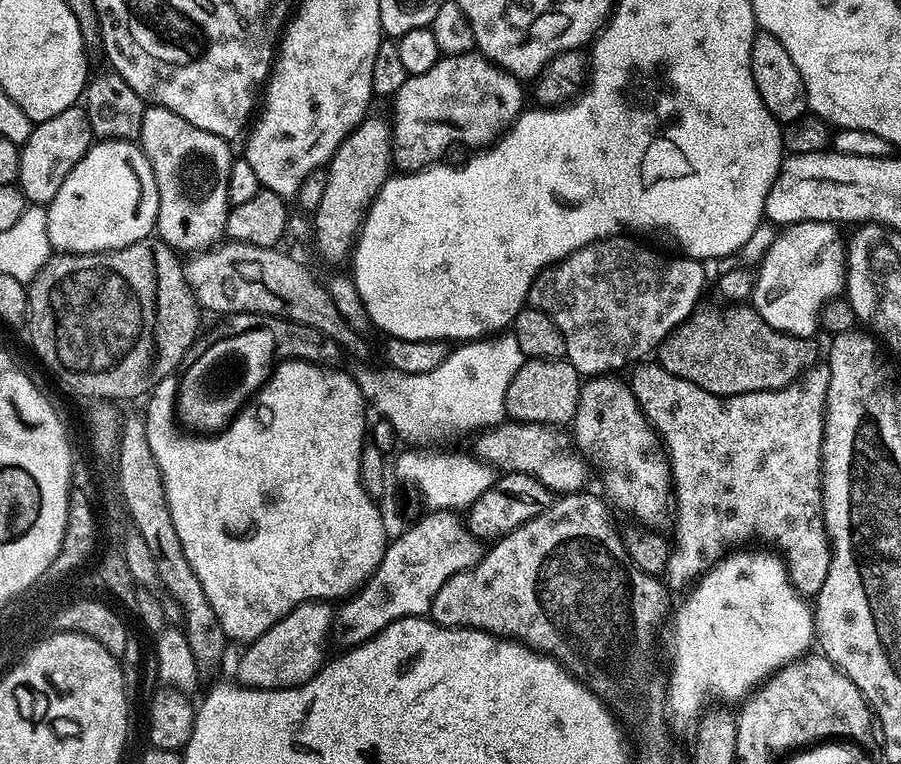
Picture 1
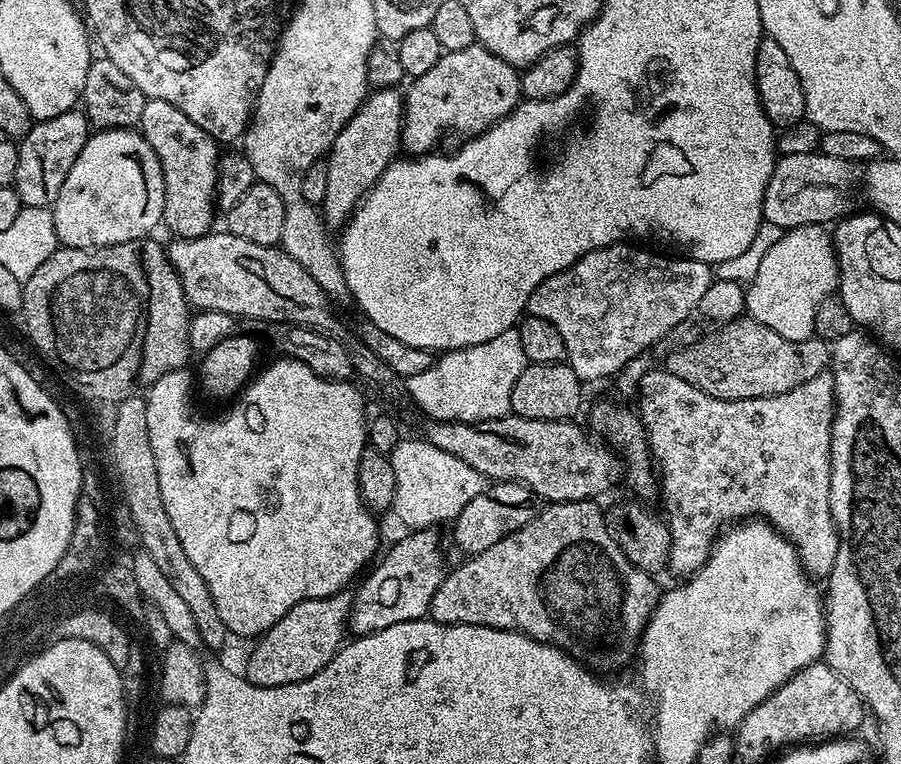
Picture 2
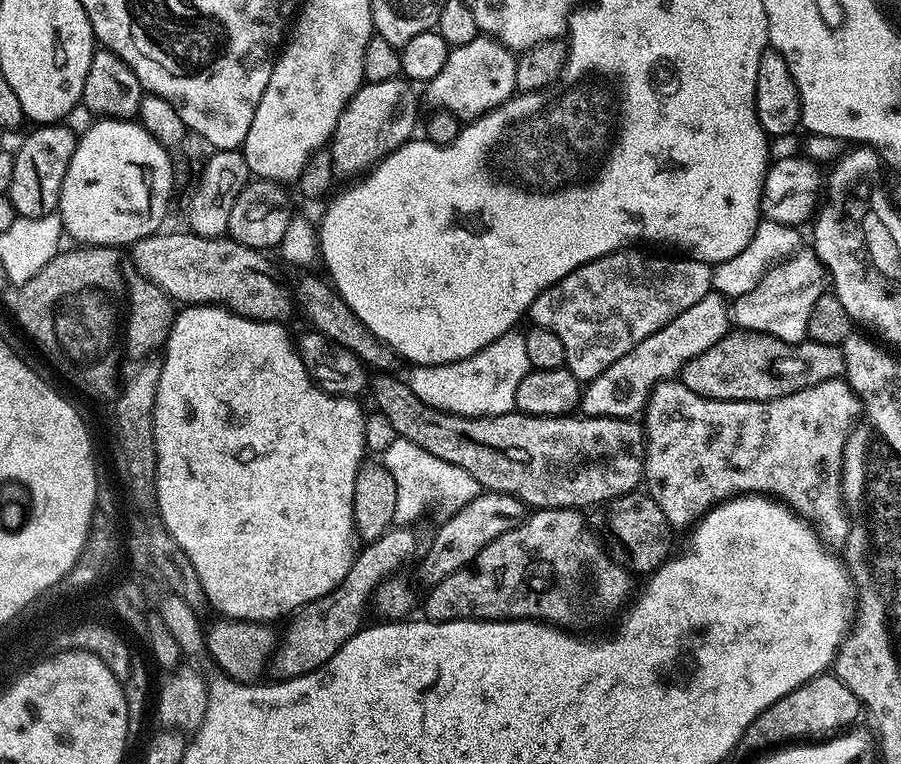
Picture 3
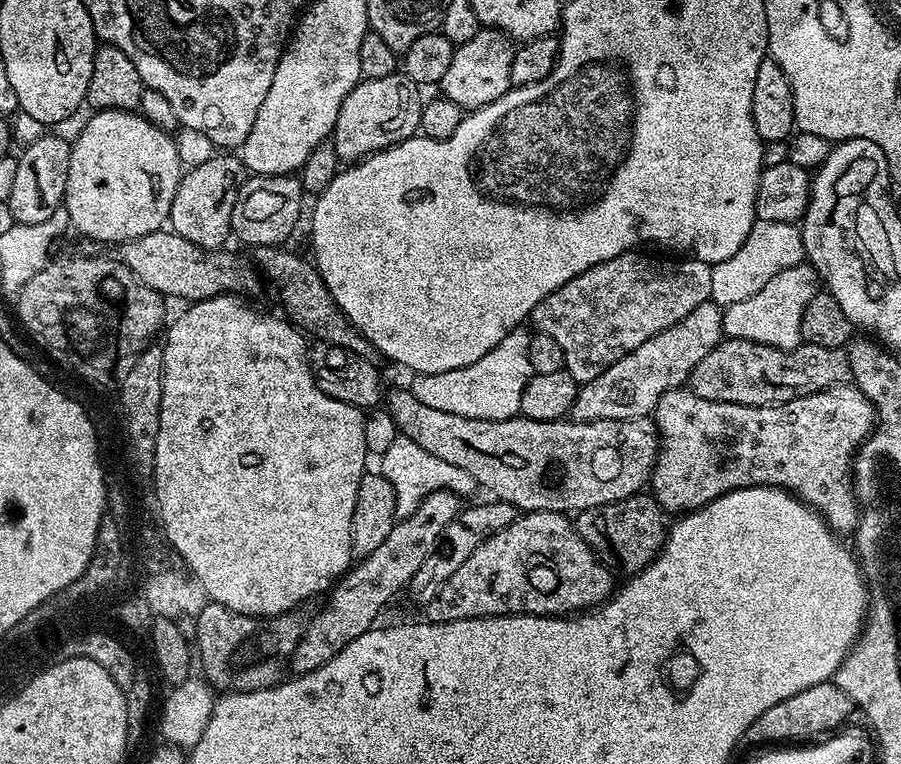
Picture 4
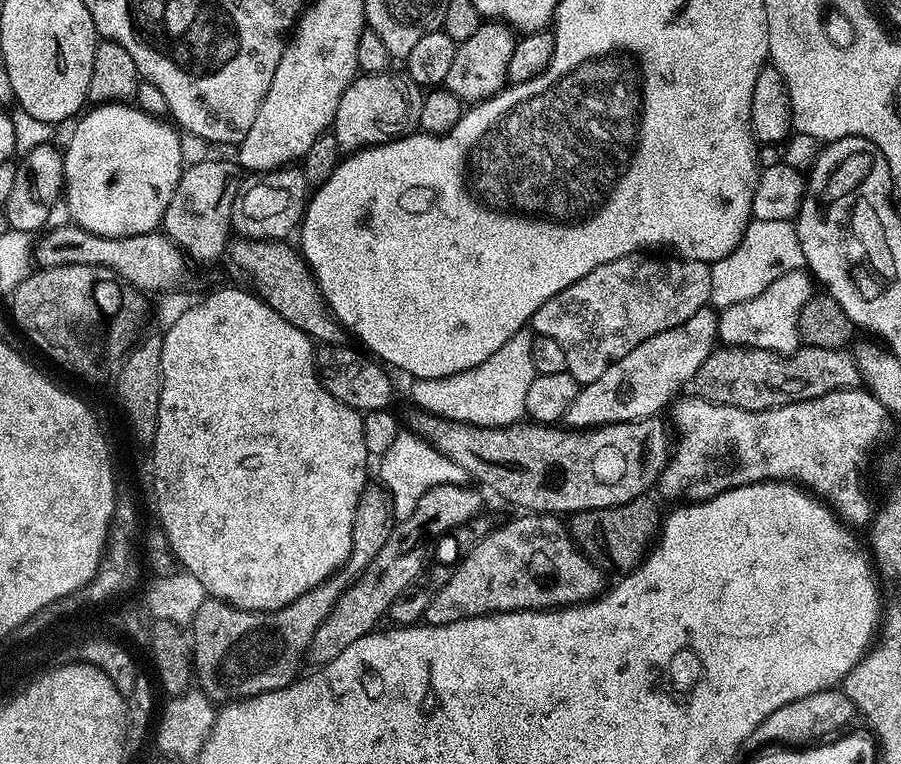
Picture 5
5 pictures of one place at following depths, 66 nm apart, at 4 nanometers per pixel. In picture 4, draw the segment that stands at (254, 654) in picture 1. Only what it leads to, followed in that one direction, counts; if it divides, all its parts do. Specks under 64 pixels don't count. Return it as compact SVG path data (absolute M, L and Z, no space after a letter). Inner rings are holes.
M432 492L426 499L420 503L414 510L414 514L397 519L394 527L390 530L386 542L382 542L382 546L378 546L378 550L374 550L369 556L357 559L355 563L349 567L348 571L340 577L338 583L327 593L328 601L321 606L316 612L316 617L311 621L307 621L304 629L304 635L300 637L300 641L296 643L296 649L292 651L290 657L290 668L293 673L303 674L305 672L313 672L322 666L326 666L326 662L330 662L330 658L334 658L334 654L338 654L347 644L354 642L354 638L358 638L362 634L374 627L376 620L380 616L380 611L387 606L392 600L392 595L399 588L403 589L412 581L418 569L422 566L425 558L427 544L432 544L438 540L438 530L443 530L459 517L462 511L461 497L454 492Z

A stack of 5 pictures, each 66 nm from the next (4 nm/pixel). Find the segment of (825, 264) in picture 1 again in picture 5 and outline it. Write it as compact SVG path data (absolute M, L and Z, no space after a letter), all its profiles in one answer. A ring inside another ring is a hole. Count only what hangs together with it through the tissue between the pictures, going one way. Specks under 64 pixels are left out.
M797 270L774 278L762 294L746 302L723 309L716 321L716 335L725 345L734 348L761 348L766 352L791 354L801 347L798 334L798 314L814 295L814 280L807 271Z

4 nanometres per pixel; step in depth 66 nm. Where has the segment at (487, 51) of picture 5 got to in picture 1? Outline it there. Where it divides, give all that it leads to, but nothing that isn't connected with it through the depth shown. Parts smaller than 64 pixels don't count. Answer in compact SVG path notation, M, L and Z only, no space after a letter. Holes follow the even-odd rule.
M476 50L462 54L461 56L441 55L439 62L434 66L430 66L430 70L426 70L426 74L409 76L406 82L402 82L402 90L398 90L394 99L391 101L391 104L393 104L392 116L390 115L390 124L394 129L394 156L397 161L400 159L400 164L404 167L401 169L407 170L408 172L418 172L422 168L427 168L437 163L441 158L447 157L444 155L447 154L448 148L454 147L455 144L465 144L466 147L472 148L468 150L480 150L499 140L500 137L512 127L516 117L520 115L522 109L525 107L524 92L520 88L523 88L521 81L517 80L516 77L511 76L511 74L504 71L504 69L499 68L485 56L480 55L479 51Z

